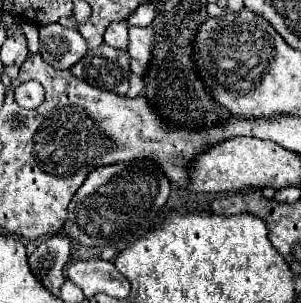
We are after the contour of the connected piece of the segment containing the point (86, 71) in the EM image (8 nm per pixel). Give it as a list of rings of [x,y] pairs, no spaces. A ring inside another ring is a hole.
[[[99,45],[97,49],[89,49],[83,59],[71,67],[71,73],[93,87],[127,95],[131,73],[129,53],[125,49]]]

